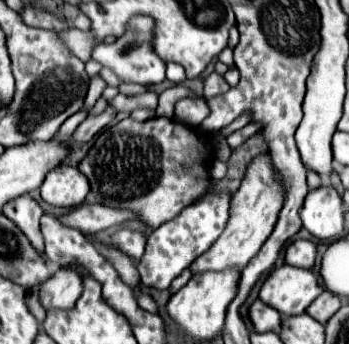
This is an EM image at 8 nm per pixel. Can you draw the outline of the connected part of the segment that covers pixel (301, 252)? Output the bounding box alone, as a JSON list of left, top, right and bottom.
[285,239,315,269]

